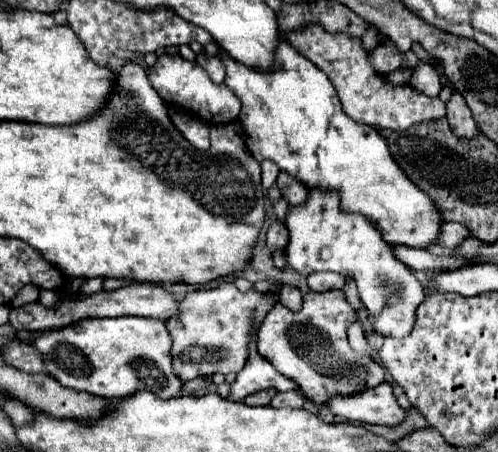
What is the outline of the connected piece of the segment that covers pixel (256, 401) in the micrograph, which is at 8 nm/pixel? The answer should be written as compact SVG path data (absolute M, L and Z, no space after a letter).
M261 390L261 392L255 392L255 394L249 394L243 402L249 404L249 406L267 406L271 402L271 398L277 394L277 390Z

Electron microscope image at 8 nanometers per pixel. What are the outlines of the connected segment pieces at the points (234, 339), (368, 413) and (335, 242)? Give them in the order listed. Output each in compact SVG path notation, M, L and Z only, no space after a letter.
M221 282L211 290L195 290L181 300L179 314L167 320L167 330L173 340L173 372L179 380L189 382L215 372L237 374L247 358L249 332L255 326L255 306L259 306L259 324L273 306L263 300L263 292L241 292L231 282Z
M387 382L351 396L335 394L323 406L335 416L361 424L395 426L405 418L405 410L397 404Z
M311 190L309 200L305 204L287 210L287 228L289 228L287 262L293 270L297 270L303 276L307 276L311 272L339 272L339 274L353 276L359 292L365 290L365 294L359 294L359 298L361 298L363 306L367 308L373 330L383 334L383 336L387 336L387 334L395 334L395 336L409 334L409 330L413 328L415 308L425 300L425 290L415 280L413 272L393 256L389 244L381 238L379 230L373 228L371 222L365 216L361 216L361 214L341 214L337 194L333 194L333 192L321 194L319 190Z

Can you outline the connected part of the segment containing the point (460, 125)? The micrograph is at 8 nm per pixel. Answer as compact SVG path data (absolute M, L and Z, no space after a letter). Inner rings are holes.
M453 90L451 100L447 102L447 120L449 120L453 134L459 138L473 138L479 132L461 92L457 90Z

